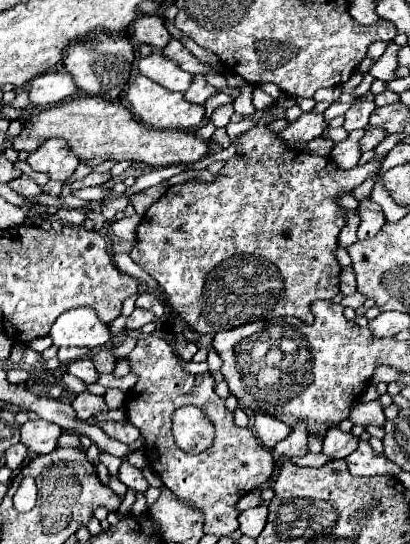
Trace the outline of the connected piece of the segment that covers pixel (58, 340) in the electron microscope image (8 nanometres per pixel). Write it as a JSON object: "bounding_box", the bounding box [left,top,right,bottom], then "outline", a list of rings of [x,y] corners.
{"bounding_box":[50,308,112,348],"outline":[[[72,308],[54,322],[50,338],[56,346],[102,348],[110,342],[112,334],[94,308]]]}

